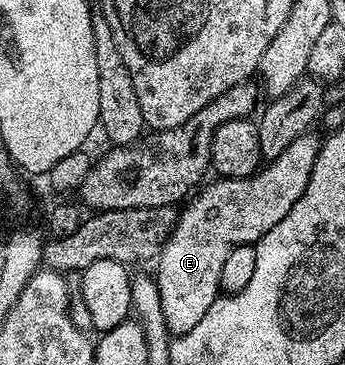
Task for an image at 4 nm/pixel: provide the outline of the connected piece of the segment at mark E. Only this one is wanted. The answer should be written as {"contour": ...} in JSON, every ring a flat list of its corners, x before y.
{"contour":[[310,131,299,135,299,139,295,139,291,147,287,147,287,151,283,151,283,155,272,158,252,177,221,177,213,182,210,180,202,184,184,202,171,235,165,240,165,245,155,258,155,276,163,303,163,315,167,319,170,334,191,331,191,327,195,327,195,323,199,323,199,319,207,315,207,307,211,307,211,303,215,303,215,299,222,292,221,276,223,263,227,263,227,255,231,255,235,247,253,245,260,241,263,235,267,235,267,231,271,231,271,227,275,227,275,223,279,223,279,219,283,219,283,215,287,215,287,211,291,211,291,207,295,207,295,203,299,203,303,191,307,191,315,159,321,150,322,138,316,137,315,134,316,132]]}

